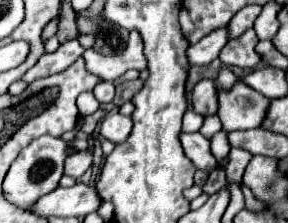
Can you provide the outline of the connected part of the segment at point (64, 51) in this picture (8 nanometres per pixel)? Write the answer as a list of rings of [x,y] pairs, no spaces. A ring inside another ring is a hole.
[[[68,40],[64,44],[60,44],[60,48],[52,54],[44,54],[24,76],[24,82],[32,82],[36,78],[44,78],[56,72],[62,72],[66,68],[70,68],[70,64],[74,64],[74,60],[78,60],[82,56],[84,48],[78,46],[78,40]]]

